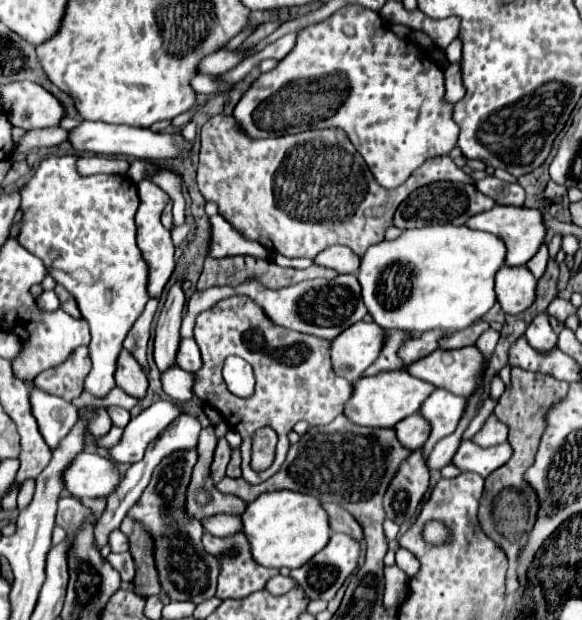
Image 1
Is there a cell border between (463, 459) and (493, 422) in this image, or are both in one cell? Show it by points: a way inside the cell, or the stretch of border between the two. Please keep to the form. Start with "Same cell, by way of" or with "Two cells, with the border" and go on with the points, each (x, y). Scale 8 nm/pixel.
Two cells, with the border (472, 439), (472, 442), (474, 442), (474, 444), (477, 444), (482, 448), (496, 447), (499, 445), (503, 445), (503, 443), (506, 443), (507, 441)

